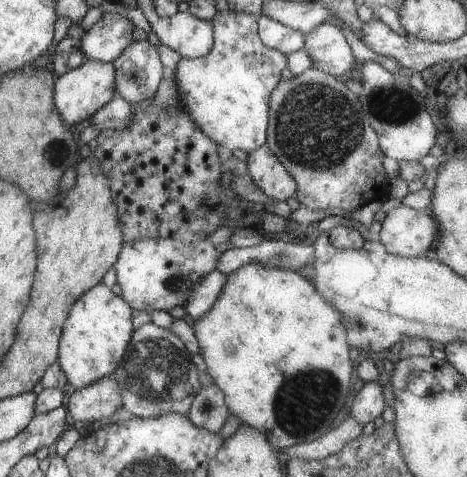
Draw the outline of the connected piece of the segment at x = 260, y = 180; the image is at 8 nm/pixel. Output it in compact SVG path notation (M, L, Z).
M267 144L247 153L244 162L247 164L251 180L258 184L261 192L271 201L287 201L296 195L296 182L269 150Z

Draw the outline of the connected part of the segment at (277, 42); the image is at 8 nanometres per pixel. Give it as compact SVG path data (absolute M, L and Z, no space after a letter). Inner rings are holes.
M260 14L258 21L260 40L267 48L277 50L285 56L303 48L305 36L299 30L279 24L265 14Z

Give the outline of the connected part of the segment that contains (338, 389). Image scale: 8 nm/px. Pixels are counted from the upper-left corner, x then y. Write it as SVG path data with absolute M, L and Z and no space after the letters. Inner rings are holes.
M251 262L251 264L243 264L241 268L232 270L226 274L225 282L221 287L219 296L213 302L212 307L200 319L193 320L192 331L198 342L200 355L203 357L206 366L206 372L211 376L213 384L224 396L225 406L228 412L237 417L240 424L250 425L262 432L267 437L269 444L278 450L289 448L300 442L311 442L316 438L321 438L327 434L331 428L331 422L335 420L335 416L339 414L339 410L343 408L347 394L349 394L349 380L351 380L351 362L349 362L349 346L345 342L344 322L342 321L342 313L335 308L331 308L323 296L317 294L317 290L313 288L312 282L296 274L293 270L285 270L283 268L267 268L259 262Z

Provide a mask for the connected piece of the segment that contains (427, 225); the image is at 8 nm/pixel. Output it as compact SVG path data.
M397 203L393 210L389 210L385 214L385 218L381 222L381 231L375 238L385 247L386 253L415 258L419 257L419 254L423 254L431 246L431 242L435 238L435 232L437 232L435 222L429 218L427 210L411 210L411 208Z

